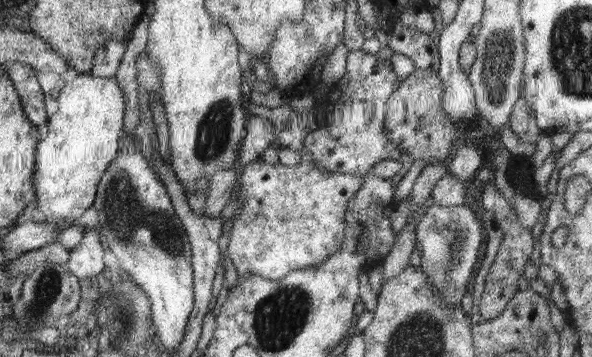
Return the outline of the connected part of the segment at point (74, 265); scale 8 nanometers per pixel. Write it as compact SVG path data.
M86 227L78 247L72 249L68 259L70 273L79 279L100 275L104 271L104 247L100 241L100 227Z

